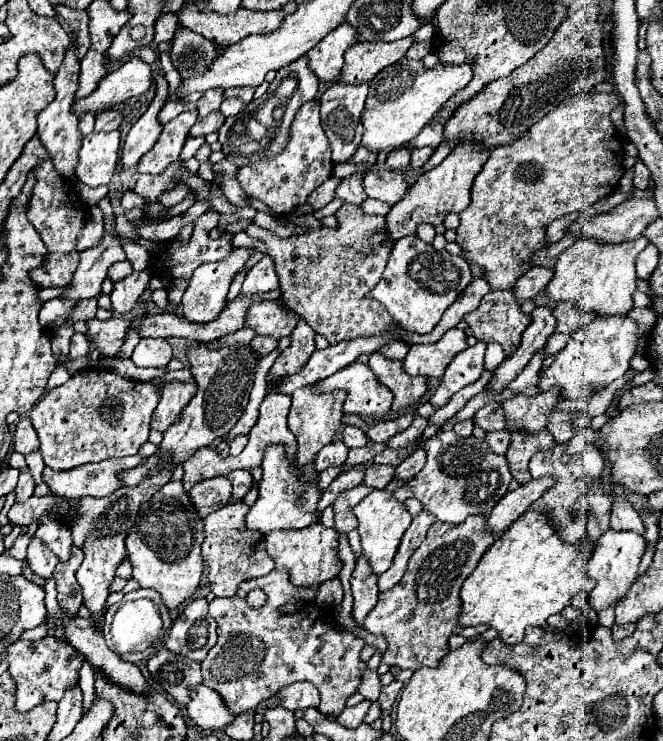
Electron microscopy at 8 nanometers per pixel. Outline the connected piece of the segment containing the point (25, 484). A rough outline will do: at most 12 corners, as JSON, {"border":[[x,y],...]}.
{"border":[[21,472],[15,502],[25,502],[33,494],[35,482],[29,472]]}

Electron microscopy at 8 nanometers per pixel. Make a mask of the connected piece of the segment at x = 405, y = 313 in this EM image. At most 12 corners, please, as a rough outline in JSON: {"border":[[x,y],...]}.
{"border":[[417,234],[395,242],[369,296],[427,334],[473,276]]}

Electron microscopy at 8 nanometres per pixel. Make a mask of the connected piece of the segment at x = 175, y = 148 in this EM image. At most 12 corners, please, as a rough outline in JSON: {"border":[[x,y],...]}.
{"border":[[183,112],[163,126],[139,160],[139,174],[159,174],[179,158],[197,122]]}

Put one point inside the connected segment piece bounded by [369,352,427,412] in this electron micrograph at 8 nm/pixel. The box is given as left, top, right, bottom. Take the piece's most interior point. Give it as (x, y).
(408, 390)

